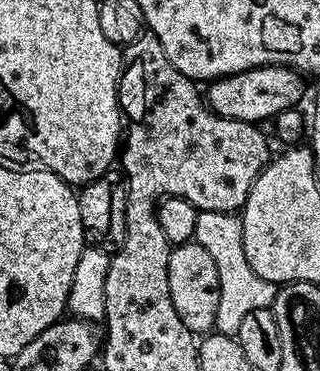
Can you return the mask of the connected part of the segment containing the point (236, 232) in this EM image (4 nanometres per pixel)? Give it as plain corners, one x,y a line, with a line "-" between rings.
198,211
193,239
203,245
207,253
211,253
215,260
215,269
219,269
219,313
216,330
223,335
236,336
247,313
264,307
272,308
275,285
271,281
263,281
263,277
259,277
255,269
251,269
247,253
243,253
243,225
236,214

